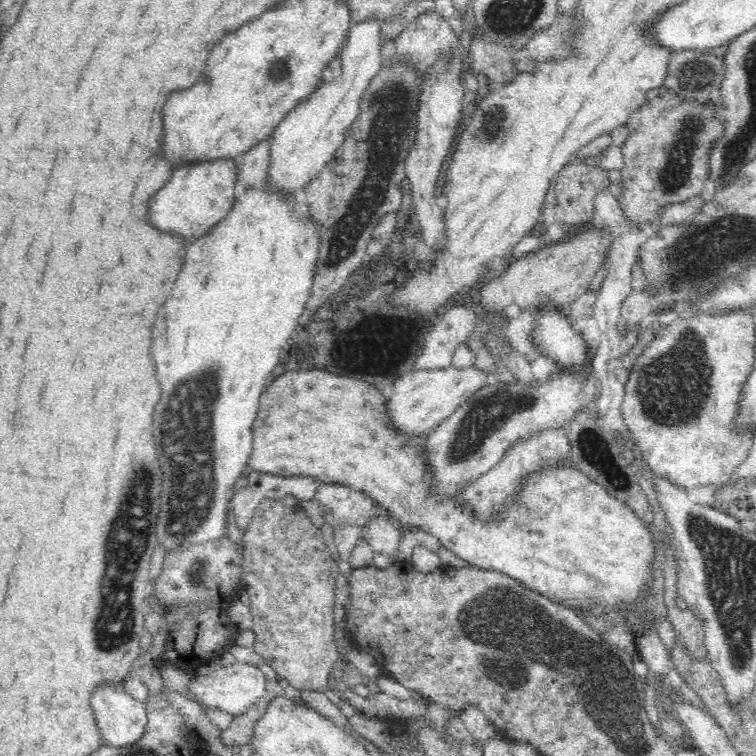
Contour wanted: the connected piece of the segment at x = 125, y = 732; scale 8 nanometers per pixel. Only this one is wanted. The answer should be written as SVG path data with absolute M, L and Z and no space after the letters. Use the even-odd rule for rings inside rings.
M128 680L122 683L112 683L101 685L96 688L94 696L92 696L92 708L94 708L94 716L100 728L100 736L108 746L114 748L124 748L124 746L132 746L136 744L136 740L140 740L140 736L144 736L147 724L147 710L145 704L134 699L125 692L126 688L122 688Z

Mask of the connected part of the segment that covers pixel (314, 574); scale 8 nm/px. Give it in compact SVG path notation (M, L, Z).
M264 499L258 505L254 516L252 516L252 522L250 522L248 528L244 530L243 543L244 563L242 563L243 582L241 590L243 590L251 600L249 608L254 618L253 627L251 629L256 633L255 651L260 656L263 656L265 663L270 666L272 671L276 672L280 680L286 680L286 682L295 689L326 690L329 688L328 683L332 679L332 673L342 657L342 649L335 642L335 621L333 616L335 608L335 583L340 574L338 568L339 564L331 558L331 555L326 550L326 544L322 538L322 530L316 528L310 520L310 517L308 517L308 514L306 514L300 505L296 504L291 507L284 505L280 499Z

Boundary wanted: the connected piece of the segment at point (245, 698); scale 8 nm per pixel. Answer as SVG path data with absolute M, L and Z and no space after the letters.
M236 661L226 667L217 667L208 676L194 676L188 686L187 698L210 708L224 710L233 717L241 715L249 706L260 700L266 692L266 676L257 666Z

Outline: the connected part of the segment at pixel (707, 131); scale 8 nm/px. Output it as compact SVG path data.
M661 87L648 92L644 105L630 115L627 122L629 137L624 146L621 146L624 166L621 168L621 192L617 200L624 216L635 222L636 226L642 227L643 232L648 232L650 222L659 223L658 218L666 206L684 203L701 196L710 176L709 160L712 146L723 138L725 132L725 122L716 117L714 110L715 104L712 104L712 101L706 104L691 102L674 94L672 90Z

